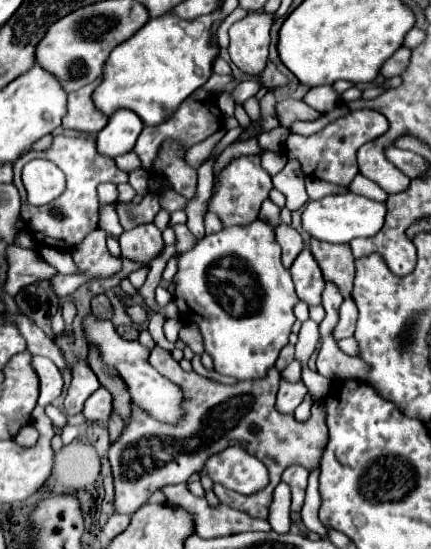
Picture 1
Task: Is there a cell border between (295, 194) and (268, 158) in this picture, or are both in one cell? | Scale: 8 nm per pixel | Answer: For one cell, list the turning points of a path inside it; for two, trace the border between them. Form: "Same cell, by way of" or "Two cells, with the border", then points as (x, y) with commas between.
Two cells, with the border (272, 176), (275, 176), (280, 171), (282, 171), (282, 169), (287, 164), (288, 160)

